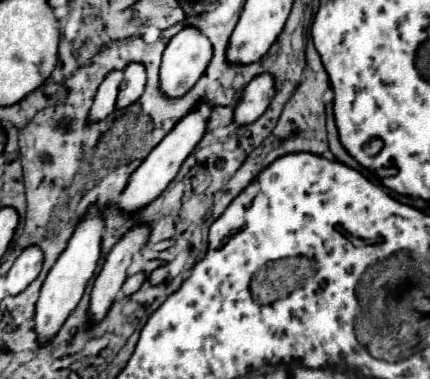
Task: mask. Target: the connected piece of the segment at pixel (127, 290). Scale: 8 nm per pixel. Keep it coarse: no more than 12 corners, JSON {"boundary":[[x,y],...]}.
{"boundary":[[143,271],[131,275],[123,285],[125,295],[133,293],[143,285]]}

